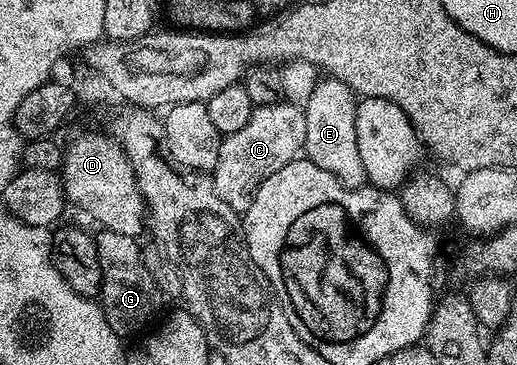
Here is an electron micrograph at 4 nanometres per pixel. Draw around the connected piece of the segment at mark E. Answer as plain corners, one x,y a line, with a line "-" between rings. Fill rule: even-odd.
332,77
318,78
315,93
311,93
303,106
307,121
304,158
309,159
319,169
327,169
344,187
361,189
366,186
367,176
363,161
359,157
359,141
355,133
355,113
359,99
343,81

